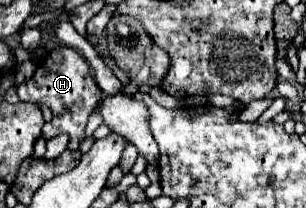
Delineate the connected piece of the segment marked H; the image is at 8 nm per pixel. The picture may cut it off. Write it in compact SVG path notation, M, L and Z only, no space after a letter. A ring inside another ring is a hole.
M59 45L49 55L45 55L43 61L39 63L35 75L29 81L21 83L17 93L19 93L21 101L23 99L39 101L53 111L53 121L43 125L43 137L57 137L57 135L65 133L71 137L69 149L73 149L73 151L85 139L87 117L91 115L91 111L99 105L99 101L103 97L101 87L95 83L95 79L91 75L89 63L83 59L83 55L79 55L77 51L73 51L67 45Z

